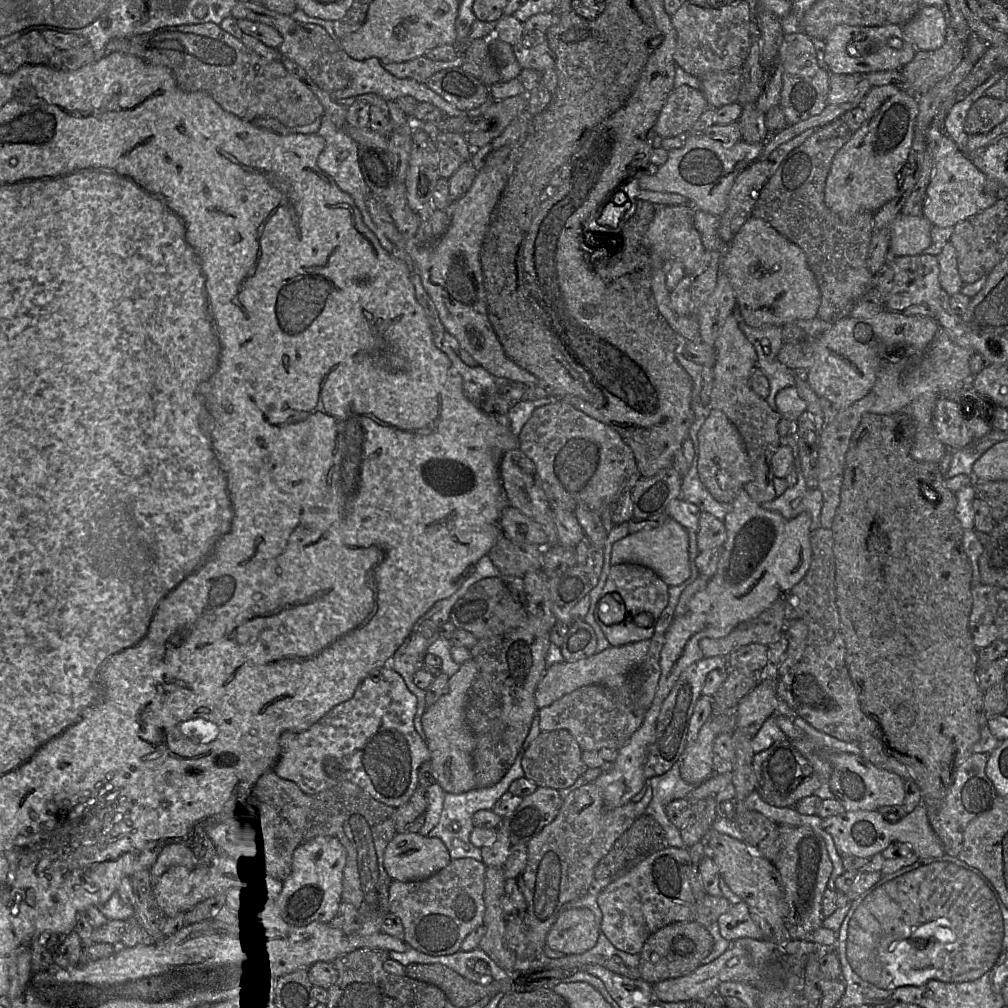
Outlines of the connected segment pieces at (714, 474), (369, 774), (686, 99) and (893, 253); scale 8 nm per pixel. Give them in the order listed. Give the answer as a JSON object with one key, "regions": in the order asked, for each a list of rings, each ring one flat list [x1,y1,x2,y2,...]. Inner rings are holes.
{"regions":[[[711,410,698,433,697,470,701,482,721,503,732,504,739,491,753,479,751,465,743,440,732,422,719,410]],[[384,666,377,669,364,678,364,680,356,688,351,699,335,706,310,728,303,732,284,732,280,738,280,755,273,771,280,778,295,783,304,793,310,796,315,796,325,790,331,789,344,781,350,781,360,787,375,800,393,808,398,808,410,801,410,798,419,786,418,769,420,765,426,761,430,761,430,752,427,744,420,737,414,727,413,720,416,713,416,707,416,696,408,690,403,678,396,671,394,671,390,666]],[[687,85,674,88,657,117,656,136,663,139,685,136,708,108,700,89]],[[901,213,890,229,890,257,899,258,923,254,931,245,933,225,923,216,910,216]]]}

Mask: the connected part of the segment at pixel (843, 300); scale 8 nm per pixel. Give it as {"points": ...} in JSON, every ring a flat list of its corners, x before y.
{"points":[[843,117,816,128,810,137,784,158,776,172,763,187,752,211,752,217,767,222,804,251,821,292,821,305,817,316,830,323,850,315,857,302,873,288,875,277,867,266,867,255,873,233,872,212,860,211,854,217,842,220,825,204,825,185,832,161,835,154,851,138,852,133]]}

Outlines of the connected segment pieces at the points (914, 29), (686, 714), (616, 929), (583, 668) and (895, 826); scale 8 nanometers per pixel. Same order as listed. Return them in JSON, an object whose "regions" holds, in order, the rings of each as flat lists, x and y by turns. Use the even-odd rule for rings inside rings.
{"regions":[[[922,6,916,15,903,25,903,31,917,51,939,49,946,36,946,15,943,8]],[[707,657,691,664,680,674,672,690,661,705,660,713,656,722,655,739,648,748,647,757,644,764,644,776,647,780,651,777,660,776,666,773,681,758,687,746,687,733,690,718,693,714,697,700,701,696,706,676,712,670,726,666,728,666,727,657]],[[667,846,608,884,597,897,602,912,600,930,619,950,639,954,645,941,659,929,676,922,694,921,697,901,690,885,689,848]],[[641,640,622,646,609,646,603,651,594,653,585,659,575,662,562,661,547,667,535,691,537,708,546,707,582,686,600,684,608,688,620,687,626,682,631,673,641,667,649,646,649,640]],[[922,804,897,822,888,821,878,810,846,810,842,814,823,818,821,826,832,836,838,852,843,857,871,859,894,842,908,844,919,858,941,857,945,854,940,840,930,825,928,809]]]}

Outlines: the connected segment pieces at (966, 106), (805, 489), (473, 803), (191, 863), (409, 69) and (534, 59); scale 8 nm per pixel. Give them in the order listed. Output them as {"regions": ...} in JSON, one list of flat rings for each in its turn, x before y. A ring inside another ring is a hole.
{"regions":[[[998,70,994,72,968,96,956,103,945,118,944,132,956,142,958,148,965,154,969,136,965,131,965,120,968,111,976,100,984,96,985,92,1003,77,1005,72,1006,70]],[[794,434,786,438,784,443,793,450,794,466,797,470,798,481,789,487,780,497,761,505,764,509,778,512,785,519,793,519,803,512,811,516,811,531,821,528,820,514,823,506,823,495,820,489,811,489,807,486,801,470,801,461,798,454,797,439]],[[536,714,533,718,529,733,519,751,517,754,517,757,511,766,511,768,508,770,508,772,504,775,504,777,495,785,486,787,486,788,475,788,473,790,460,793,460,794,454,794,454,793,446,793,444,797,444,805,443,809,440,815,440,819,438,824,429,832,428,837,436,837,443,841,445,844,451,860,460,859,460,858,474,858,477,861,482,862,482,854,481,849,478,847,475,847,470,842,470,833,472,829,474,828,472,817,473,815,480,810,491,810,493,809,495,803,497,800,509,790,510,784,519,778,522,778,525,774,522,768,522,757,525,752,525,750,529,747,530,743,539,735,541,732,539,728,539,717,538,714],[453,822,458,822,461,825,461,828,457,832,452,832,450,830,450,826],[454,839,459,839,463,842,465,842,466,850,462,848,454,848,452,845,452,842]],[[185,842,171,843,159,852,157,859,149,869,152,888,155,882,172,866,182,866,188,869,197,866,195,856]],[[459,47,457,56,451,61,433,61,424,56,409,60,407,62,381,62,382,67,399,79,414,79,425,83,433,74,442,70,462,67,464,62,465,47]],[[552,12,539,13,523,22,523,33,513,46,514,55,521,68,530,68,540,74,555,68,554,53,547,40,547,30,558,23,558,16]]]}

